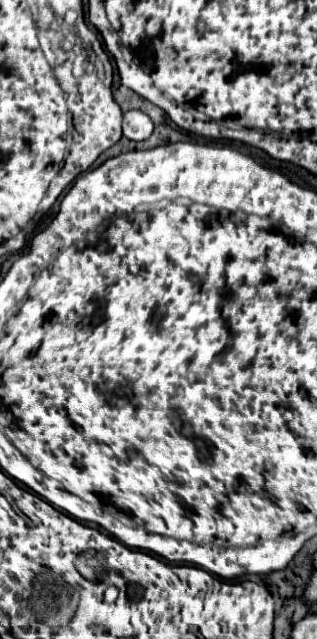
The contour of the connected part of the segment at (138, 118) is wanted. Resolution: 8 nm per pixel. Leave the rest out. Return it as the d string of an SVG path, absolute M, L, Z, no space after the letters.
M143 111L123 113L123 135L131 141L143 141L153 133L153 121Z

